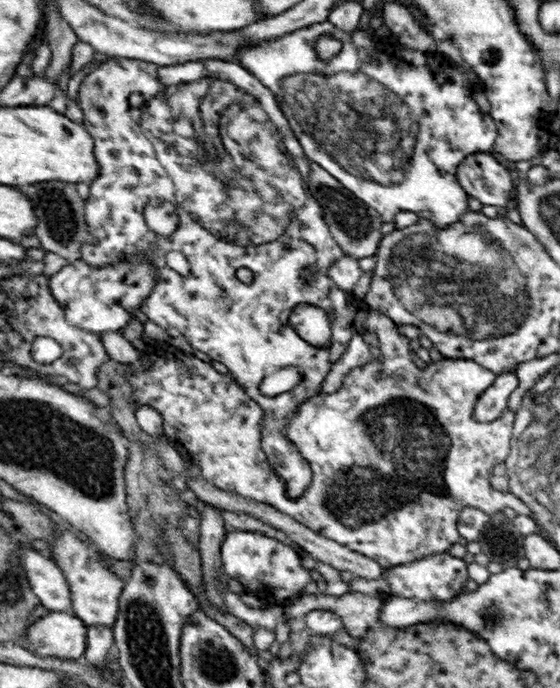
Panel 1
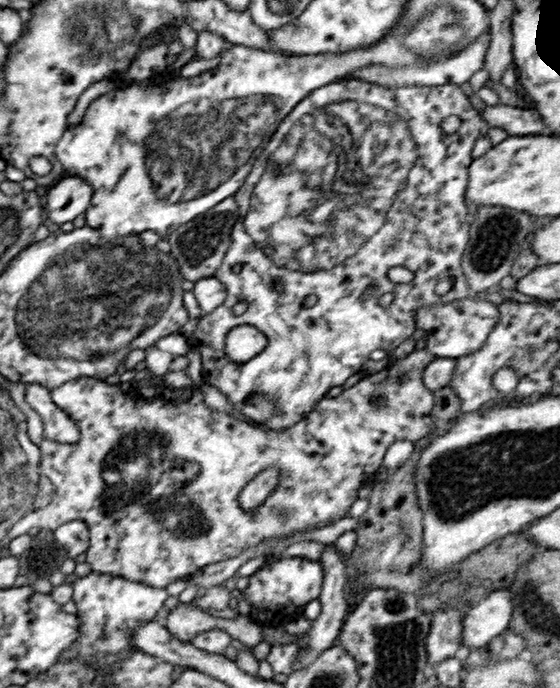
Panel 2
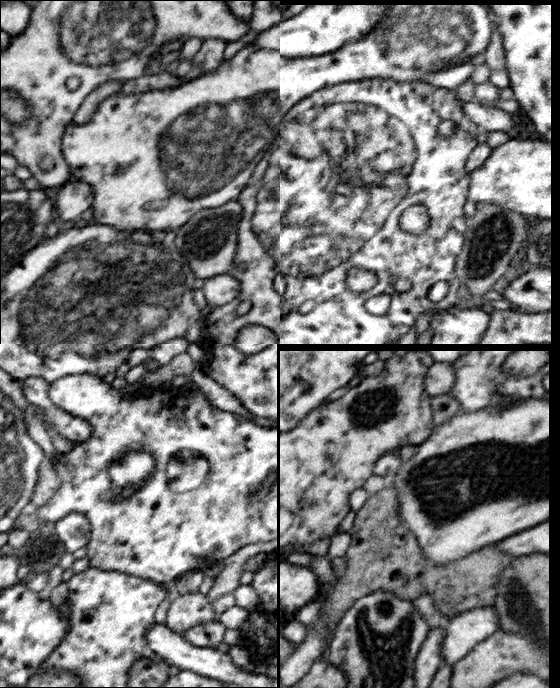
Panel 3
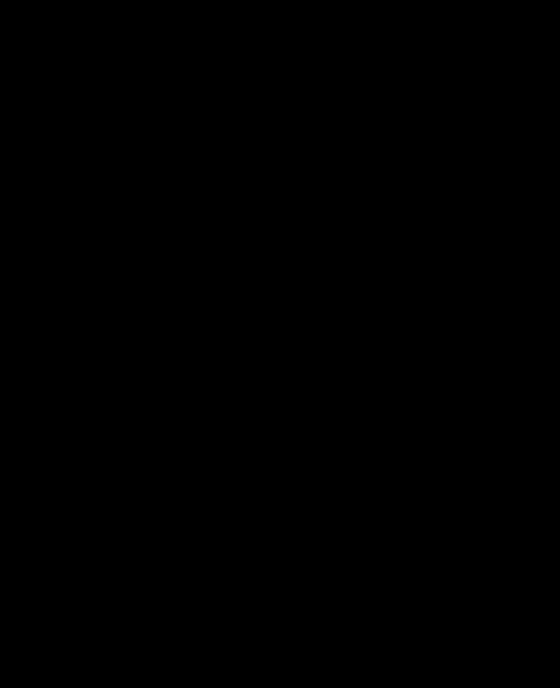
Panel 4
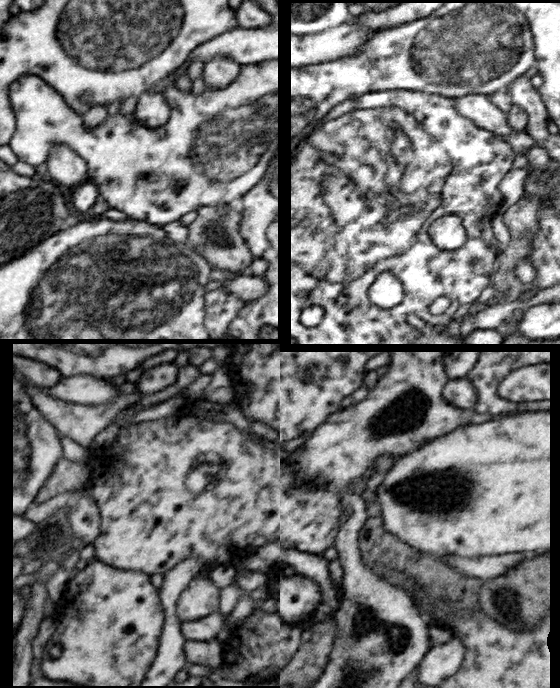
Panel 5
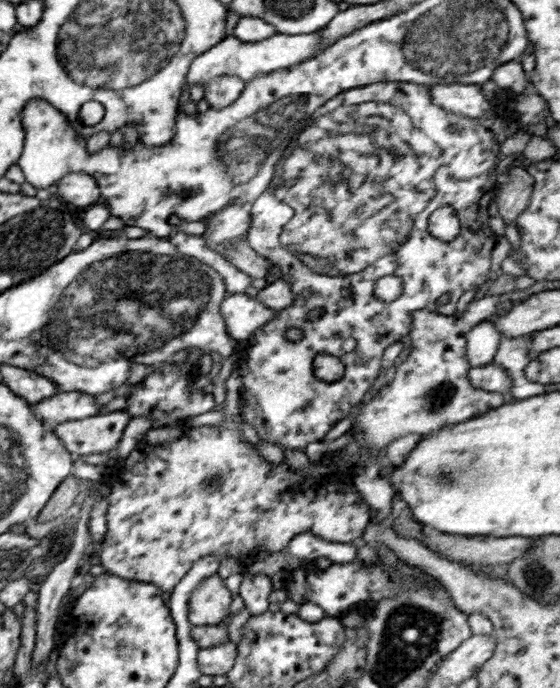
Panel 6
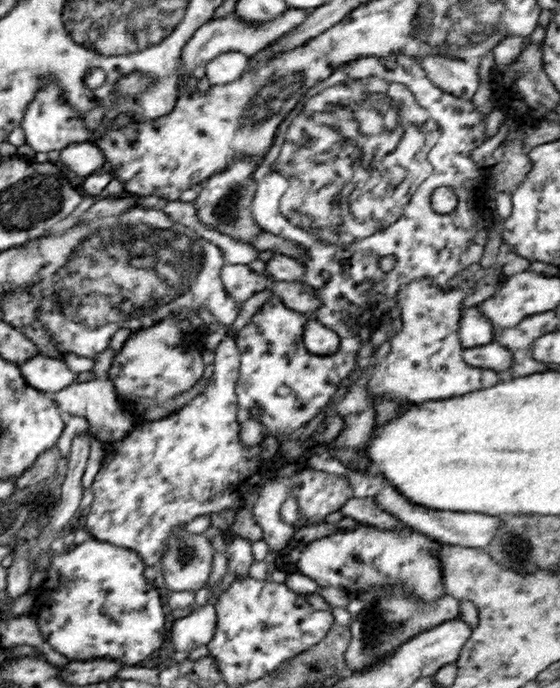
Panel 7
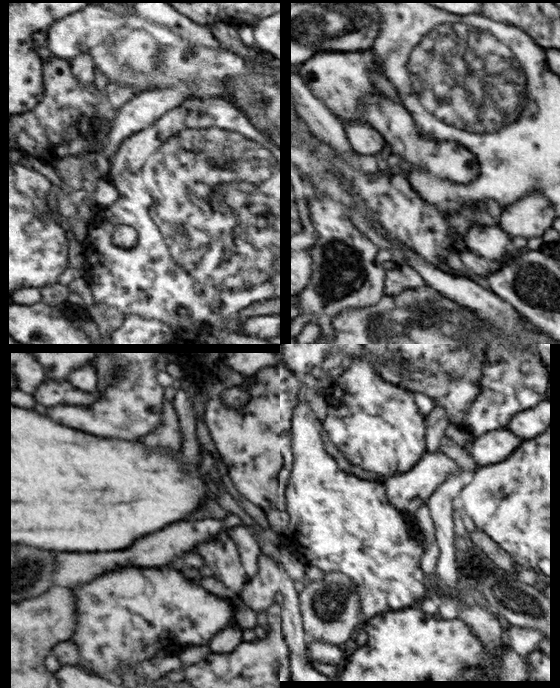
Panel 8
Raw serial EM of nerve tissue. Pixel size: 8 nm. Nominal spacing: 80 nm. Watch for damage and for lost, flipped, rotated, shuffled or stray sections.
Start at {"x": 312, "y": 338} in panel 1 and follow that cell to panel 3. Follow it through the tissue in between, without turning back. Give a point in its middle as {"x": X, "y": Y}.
{"x": 251, "y": 340}

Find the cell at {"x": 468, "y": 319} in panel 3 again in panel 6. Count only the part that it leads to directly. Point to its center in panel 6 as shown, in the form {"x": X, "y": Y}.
{"x": 482, "y": 341}

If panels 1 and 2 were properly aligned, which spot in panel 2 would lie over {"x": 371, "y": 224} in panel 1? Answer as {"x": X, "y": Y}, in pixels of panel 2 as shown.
{"x": 182, "y": 245}

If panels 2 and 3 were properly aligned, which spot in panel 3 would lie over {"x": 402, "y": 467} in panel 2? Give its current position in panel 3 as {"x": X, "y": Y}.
{"x": 394, "y": 473}

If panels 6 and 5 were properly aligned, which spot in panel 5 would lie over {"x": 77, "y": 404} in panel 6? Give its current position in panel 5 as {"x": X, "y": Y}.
{"x": 73, "y": 390}

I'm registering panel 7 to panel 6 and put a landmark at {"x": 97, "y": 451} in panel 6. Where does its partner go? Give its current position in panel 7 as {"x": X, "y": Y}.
{"x": 88, "y": 416}

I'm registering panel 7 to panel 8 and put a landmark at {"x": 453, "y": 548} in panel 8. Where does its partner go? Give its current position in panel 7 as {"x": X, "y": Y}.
{"x": 64, "y": 478}

